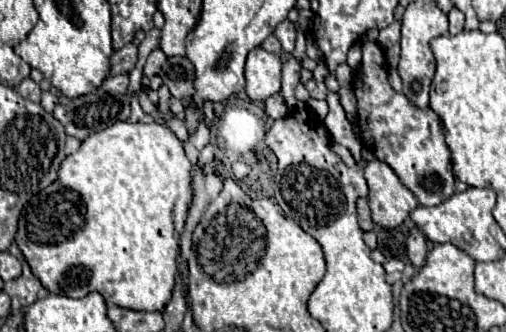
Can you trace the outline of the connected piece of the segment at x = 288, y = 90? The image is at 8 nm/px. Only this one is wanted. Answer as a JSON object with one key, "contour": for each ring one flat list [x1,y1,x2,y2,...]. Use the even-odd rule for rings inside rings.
{"contour":[[290,58,284,66,282,66,282,98,284,98,284,104,290,108,290,110,298,110,298,108,304,108,304,102,300,102,296,96,294,96,294,88,300,84,300,70,302,70,302,64,294,58]]}

